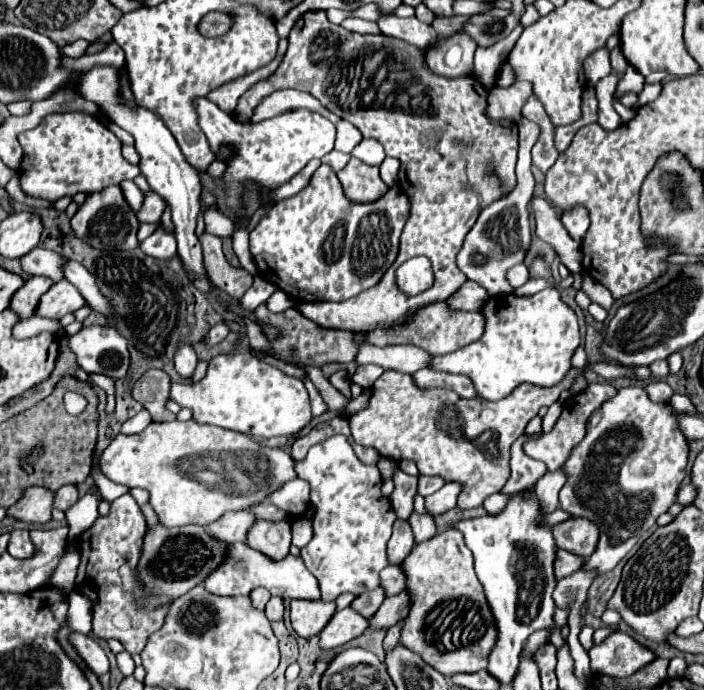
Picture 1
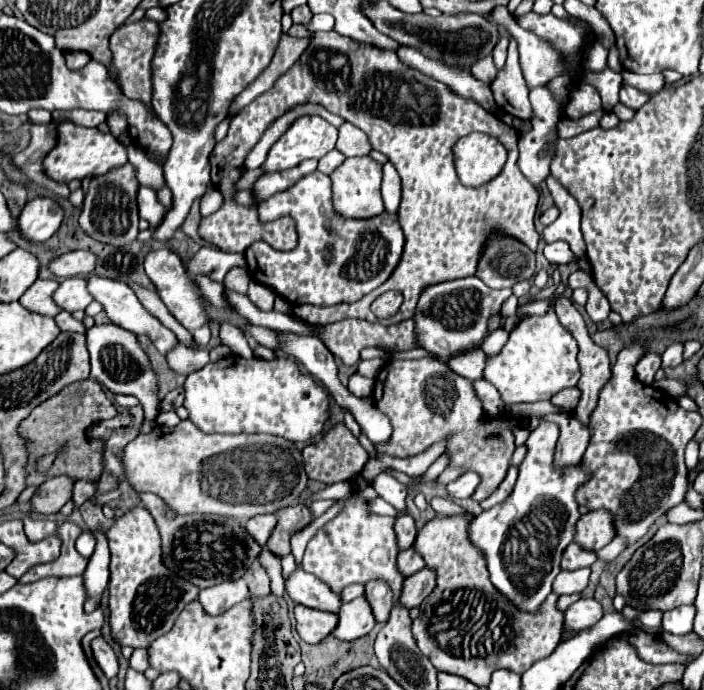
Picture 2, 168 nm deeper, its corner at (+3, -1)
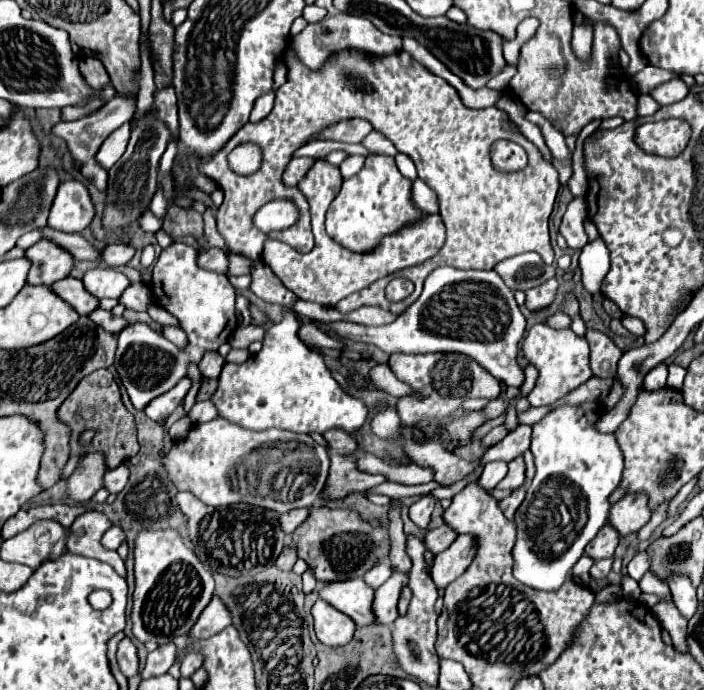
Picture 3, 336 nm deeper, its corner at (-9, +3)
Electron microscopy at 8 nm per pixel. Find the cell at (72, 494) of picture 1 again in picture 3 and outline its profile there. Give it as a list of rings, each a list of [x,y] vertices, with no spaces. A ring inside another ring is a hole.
[[[120,464],[118,468],[114,470],[108,470],[106,476],[104,476],[104,482],[106,482],[106,488],[112,492],[112,494],[118,494],[124,490],[124,486],[128,484],[128,466],[126,464]]]

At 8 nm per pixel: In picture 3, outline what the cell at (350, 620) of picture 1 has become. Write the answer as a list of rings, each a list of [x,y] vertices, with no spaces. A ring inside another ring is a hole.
[[[394,572],[388,582],[384,582],[374,596],[374,614],[376,622],[390,626],[398,618],[398,600],[402,588],[408,584],[408,572]]]

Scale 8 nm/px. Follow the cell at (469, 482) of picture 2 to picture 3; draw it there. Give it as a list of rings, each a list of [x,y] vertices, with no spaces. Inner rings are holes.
[[[504,460],[490,462],[490,464],[484,466],[484,470],[482,470],[482,474],[480,474],[480,484],[482,484],[484,488],[492,490],[492,488],[496,488],[496,484],[506,476],[506,472],[508,472],[508,462],[504,462]]]

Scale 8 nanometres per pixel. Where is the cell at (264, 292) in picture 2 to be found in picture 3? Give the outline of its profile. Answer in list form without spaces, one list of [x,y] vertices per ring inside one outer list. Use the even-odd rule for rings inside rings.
[[[292,312],[284,314],[284,320],[280,324],[274,324],[272,328],[266,330],[264,334],[264,346],[260,354],[252,354],[244,364],[226,364],[220,372],[220,386],[216,394],[212,396],[212,402],[218,408],[218,414],[234,424],[240,424],[250,430],[266,430],[266,428],[282,428],[282,430],[292,430],[292,432],[326,432],[334,426],[352,432],[360,428],[368,418],[370,418],[370,408],[358,400],[348,396],[338,382],[332,378],[328,366],[324,364],[322,356],[316,352],[310,352],[304,342],[296,336],[298,332],[298,322]]]

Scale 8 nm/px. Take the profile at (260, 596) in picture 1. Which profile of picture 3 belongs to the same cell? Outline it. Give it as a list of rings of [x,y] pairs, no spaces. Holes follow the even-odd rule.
[[[286,546],[284,552],[282,552],[282,554],[278,556],[278,560],[276,560],[276,566],[278,566],[280,570],[292,570],[292,566],[294,566],[296,560],[298,560],[296,548],[294,548],[294,546]]]

